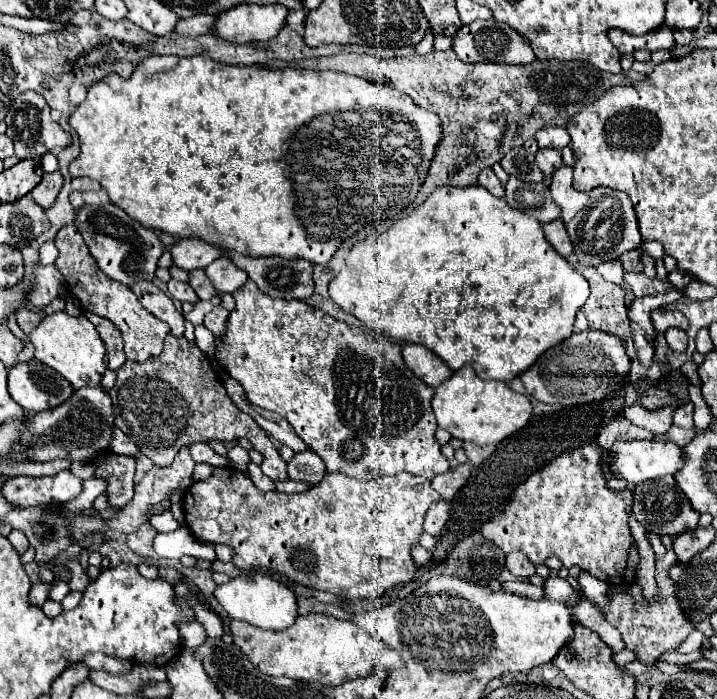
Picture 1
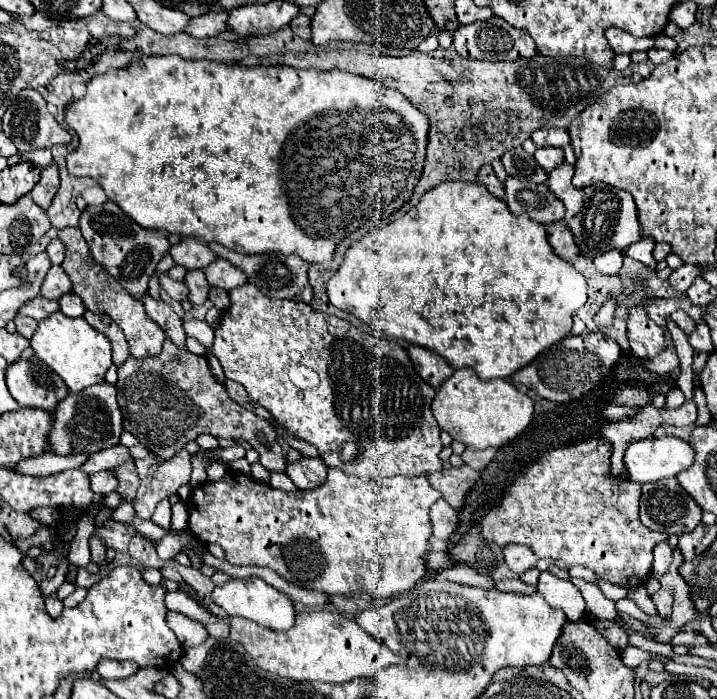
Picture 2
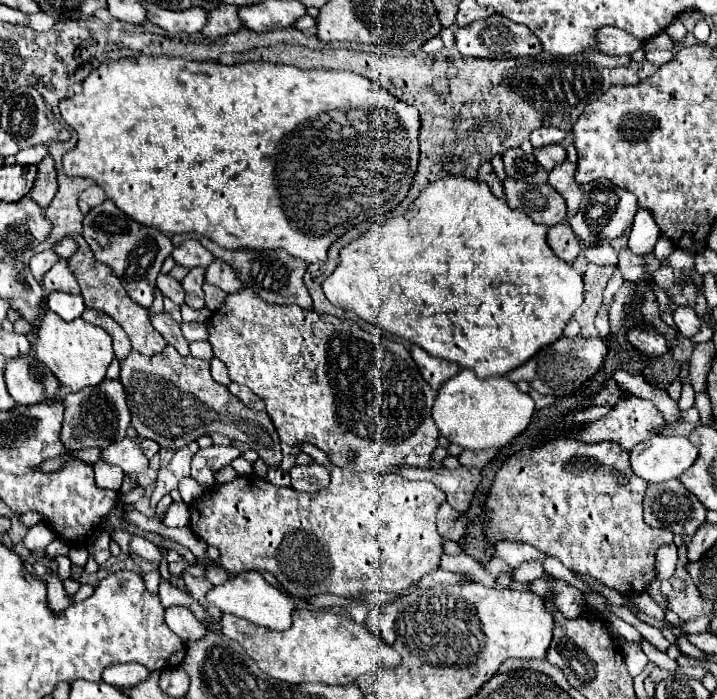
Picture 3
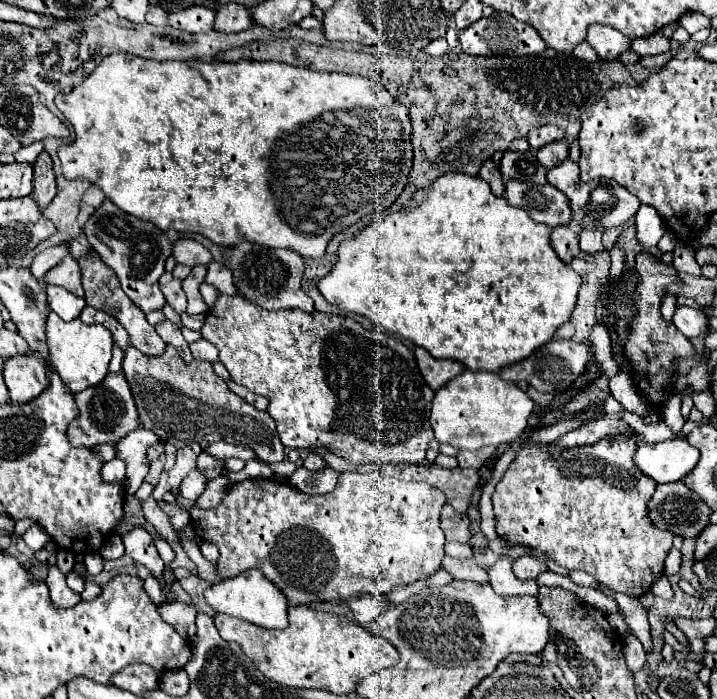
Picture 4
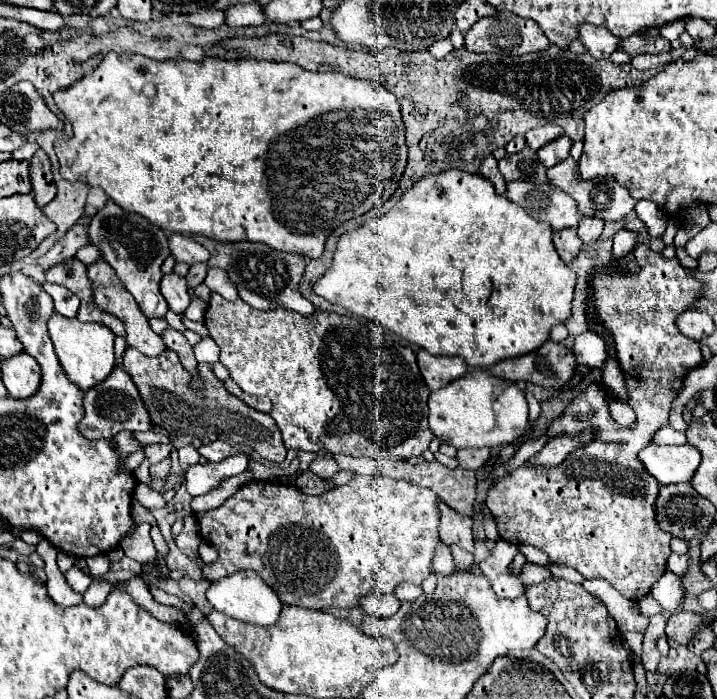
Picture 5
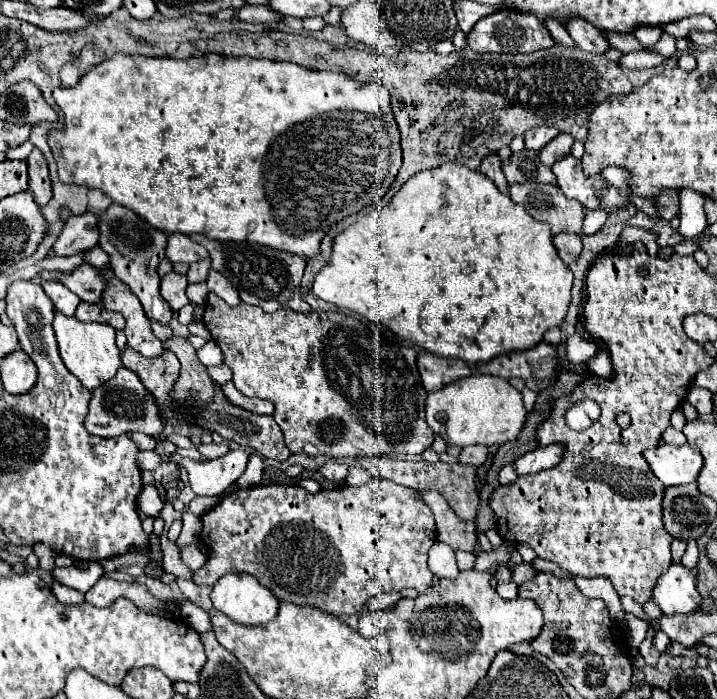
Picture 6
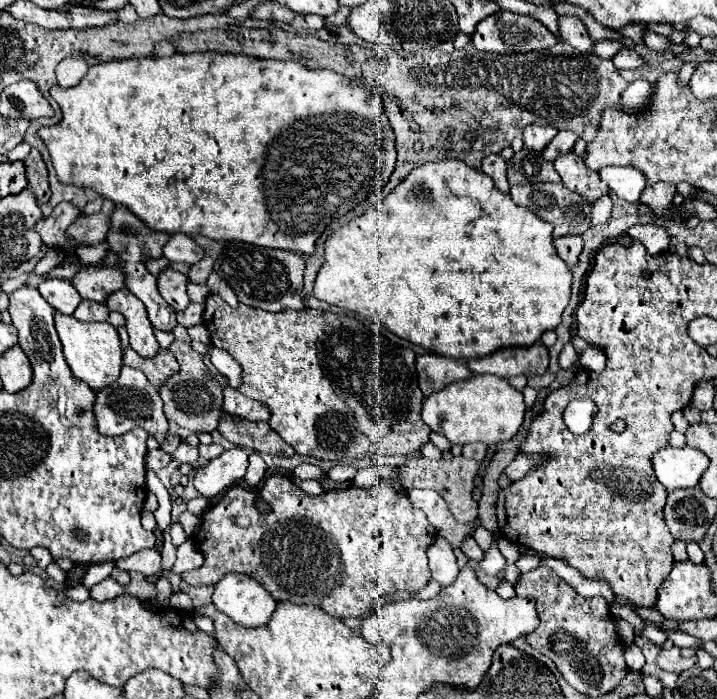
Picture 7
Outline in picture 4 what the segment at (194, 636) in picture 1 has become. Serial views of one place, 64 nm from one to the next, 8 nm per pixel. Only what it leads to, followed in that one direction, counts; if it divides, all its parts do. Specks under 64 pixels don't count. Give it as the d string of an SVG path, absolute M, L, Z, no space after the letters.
M168 602L158 606L158 614L162 616L164 622L168 622L170 626L174 626L174 630L192 640L196 634L196 626L194 626L194 618L196 618L196 608L192 604L182 604L182 602Z

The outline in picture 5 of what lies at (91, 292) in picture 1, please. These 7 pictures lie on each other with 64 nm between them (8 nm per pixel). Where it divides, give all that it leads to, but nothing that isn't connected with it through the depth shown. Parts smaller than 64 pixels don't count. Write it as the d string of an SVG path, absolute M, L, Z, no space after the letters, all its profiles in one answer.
M98 260L96 264L88 266L88 276L90 276L92 284L94 284L94 304L96 304L100 310L104 310L104 312L116 314L116 316L124 322L128 346L140 350L144 356L160 356L160 354L166 350L162 338L152 332L152 328L148 326L148 318L142 314L142 310L138 308L134 296L124 288L124 284L122 284L120 278L116 276L116 272L112 272L110 264L104 262L104 260Z

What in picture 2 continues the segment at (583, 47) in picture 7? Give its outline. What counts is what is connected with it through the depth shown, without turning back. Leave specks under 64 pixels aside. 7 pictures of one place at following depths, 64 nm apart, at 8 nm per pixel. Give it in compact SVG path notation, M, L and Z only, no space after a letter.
M608 28L604 36L616 54L632 54L638 50L650 50L654 46L654 38L634 38L618 28Z

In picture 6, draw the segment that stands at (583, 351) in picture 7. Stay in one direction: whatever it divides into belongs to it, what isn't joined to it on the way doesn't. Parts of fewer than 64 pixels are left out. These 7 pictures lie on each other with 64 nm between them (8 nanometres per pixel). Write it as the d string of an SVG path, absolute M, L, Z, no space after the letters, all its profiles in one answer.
M600 348L600 350L596 352L596 356L590 358L586 364L588 364L588 368L594 370L594 374L598 374L598 376L604 376L604 378L606 378L606 376L612 374L610 354L608 354L608 350L604 350L604 348Z

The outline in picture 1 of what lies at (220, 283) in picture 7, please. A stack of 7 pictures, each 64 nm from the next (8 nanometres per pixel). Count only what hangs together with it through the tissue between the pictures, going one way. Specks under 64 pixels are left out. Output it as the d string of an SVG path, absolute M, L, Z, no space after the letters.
M220 256L218 260L214 260L210 266L204 268L206 276L210 278L212 286L216 288L216 292L236 292L236 288L240 288L248 276L244 270L236 268L228 258Z

